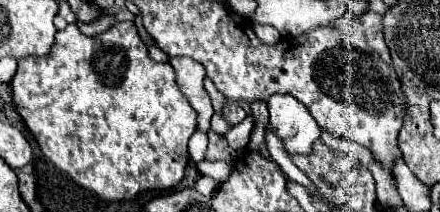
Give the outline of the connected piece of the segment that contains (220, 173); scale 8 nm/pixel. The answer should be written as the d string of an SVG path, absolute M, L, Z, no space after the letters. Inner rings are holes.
M201 161L197 163L201 175L211 175L218 183L223 183L231 173L231 163L224 161Z

